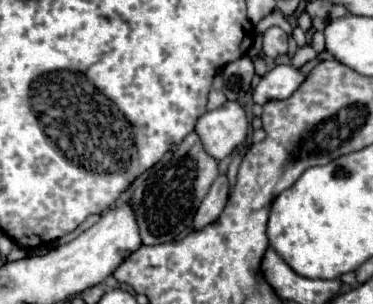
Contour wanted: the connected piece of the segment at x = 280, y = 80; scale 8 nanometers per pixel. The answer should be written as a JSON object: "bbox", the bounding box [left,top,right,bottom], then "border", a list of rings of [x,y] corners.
{"bbox":[252,66,306,104],"border":[[[274,66],[252,90],[252,102],[266,104],[270,100],[284,100],[302,84],[304,76],[306,74],[298,72],[294,66]]]}

